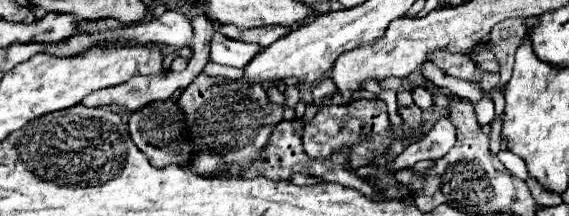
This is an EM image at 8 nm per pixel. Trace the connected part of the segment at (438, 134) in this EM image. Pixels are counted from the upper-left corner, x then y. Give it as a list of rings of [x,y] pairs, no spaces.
[[[440,117],[434,121],[432,129],[426,133],[424,139],[406,145],[404,151],[394,161],[390,161],[390,165],[394,167],[394,171],[400,171],[412,167],[416,161],[422,159],[440,159],[454,147],[454,141],[456,141],[454,125],[446,117]]]

